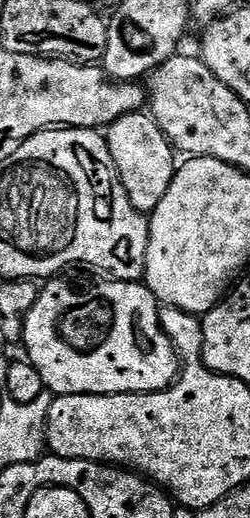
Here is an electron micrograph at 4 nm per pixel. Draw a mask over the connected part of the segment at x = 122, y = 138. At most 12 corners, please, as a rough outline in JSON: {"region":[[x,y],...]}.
{"region":[[143,110],[114,120],[105,139],[141,213],[175,177],[177,152]]}

